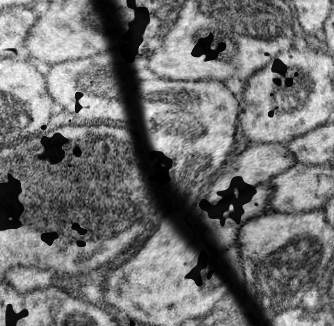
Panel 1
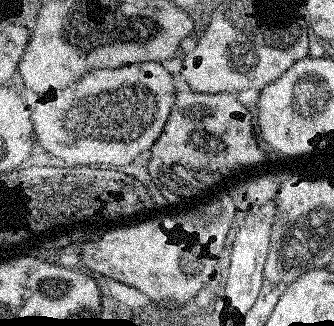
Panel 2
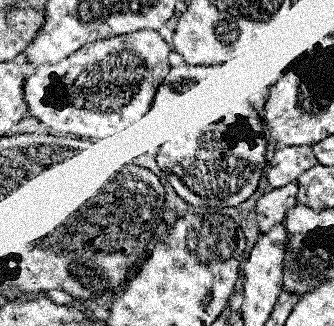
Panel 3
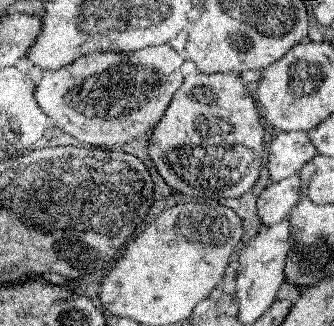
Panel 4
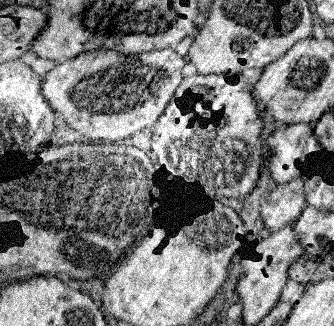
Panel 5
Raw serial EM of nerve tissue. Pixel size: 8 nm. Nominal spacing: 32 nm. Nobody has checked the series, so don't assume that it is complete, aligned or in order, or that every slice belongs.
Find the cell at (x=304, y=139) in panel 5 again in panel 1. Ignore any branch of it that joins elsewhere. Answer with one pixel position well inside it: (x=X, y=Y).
(x=260, y=163)

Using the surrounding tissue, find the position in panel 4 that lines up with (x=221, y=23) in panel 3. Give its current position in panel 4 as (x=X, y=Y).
(x=234, y=31)

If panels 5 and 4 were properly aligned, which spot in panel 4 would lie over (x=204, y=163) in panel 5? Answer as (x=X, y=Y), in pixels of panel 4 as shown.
(x=210, y=169)

